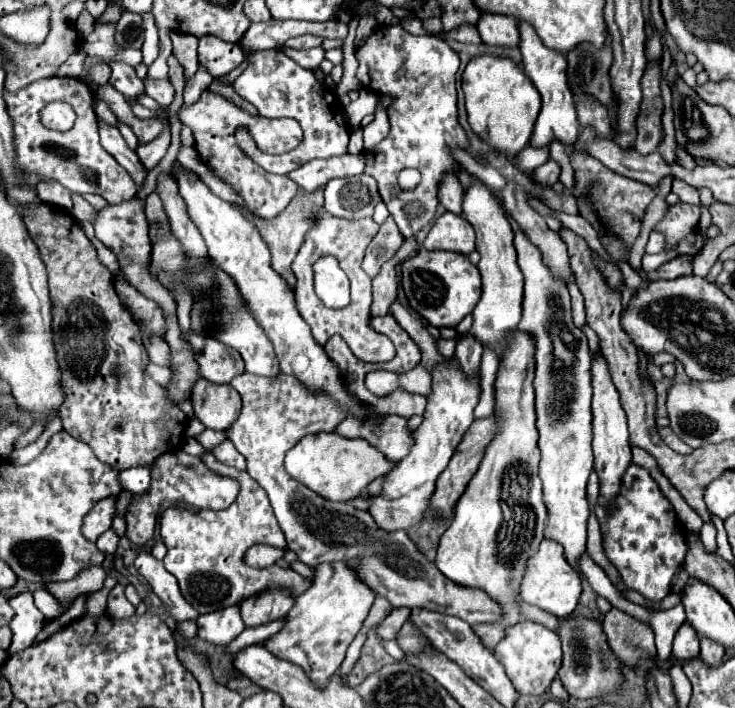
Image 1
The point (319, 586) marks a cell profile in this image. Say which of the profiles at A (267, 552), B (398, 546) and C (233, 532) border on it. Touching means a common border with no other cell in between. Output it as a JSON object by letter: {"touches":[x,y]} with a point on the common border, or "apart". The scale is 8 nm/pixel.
{"A":"apart","B":{"touches":[364,584]},"C":{"touches":[306,589]}}

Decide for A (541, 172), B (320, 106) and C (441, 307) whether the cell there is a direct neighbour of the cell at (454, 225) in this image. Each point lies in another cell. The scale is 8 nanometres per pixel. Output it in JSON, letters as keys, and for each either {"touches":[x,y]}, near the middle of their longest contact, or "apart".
{"A":"apart","B":"apart","C":{"touches":[446,249]}}

